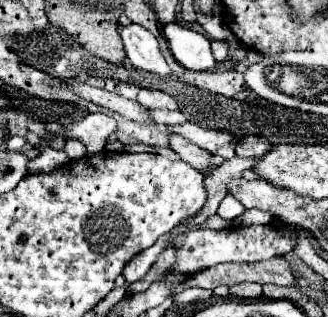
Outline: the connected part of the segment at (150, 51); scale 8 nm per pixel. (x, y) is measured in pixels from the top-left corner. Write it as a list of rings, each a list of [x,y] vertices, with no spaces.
[[[128,25],[120,31],[120,35],[124,41],[126,57],[136,69],[150,71],[156,75],[172,75],[166,59],[160,53],[156,37],[148,29],[140,25]]]

